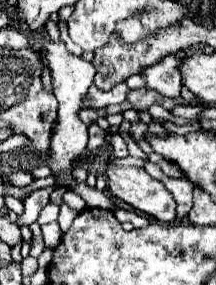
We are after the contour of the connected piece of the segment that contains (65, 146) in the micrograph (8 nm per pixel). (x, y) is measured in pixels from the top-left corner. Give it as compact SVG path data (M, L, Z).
M50 41L46 45L46 61L48 61L48 67L52 71L52 83L54 83L54 95L60 103L58 107L58 127L52 135L52 143L50 143L50 159L48 159L48 167L52 169L52 173L58 177L56 183L62 183L62 185L68 185L72 187L72 191L80 193L82 199L86 201L88 207L100 207L100 209L110 209L114 211L114 201L112 197L108 197L104 191L98 191L98 189L92 189L88 187L86 183L76 183L70 175L72 167L74 167L74 159L78 155L82 155L82 151L86 149L86 143L88 143L88 127L78 119L78 111L80 111L80 101L82 97L88 93L92 81L94 81L94 67L92 63L86 63L82 61L80 57L68 53L68 49L64 47L64 43L54 43Z

